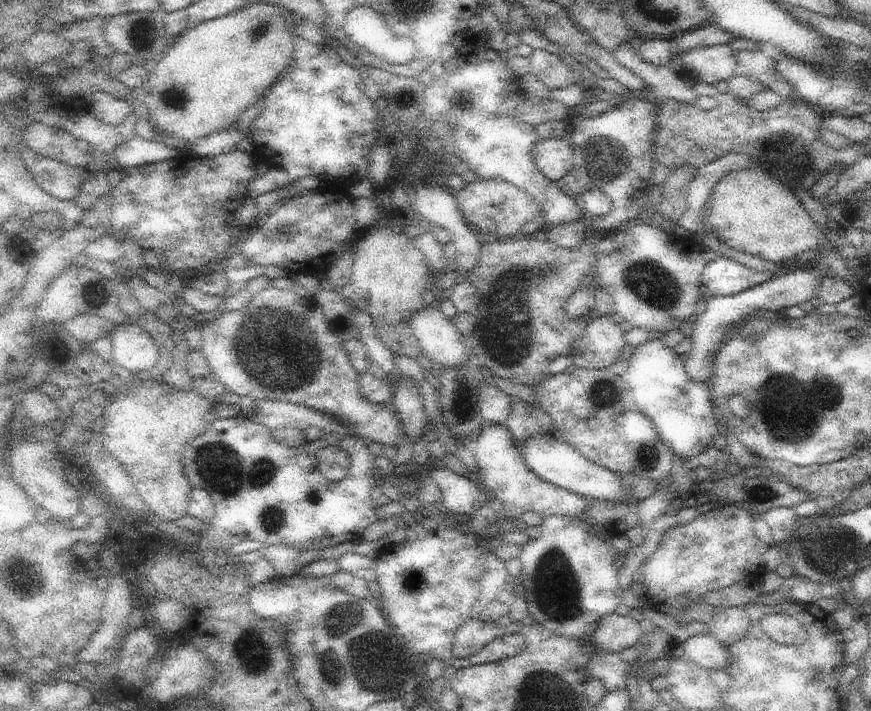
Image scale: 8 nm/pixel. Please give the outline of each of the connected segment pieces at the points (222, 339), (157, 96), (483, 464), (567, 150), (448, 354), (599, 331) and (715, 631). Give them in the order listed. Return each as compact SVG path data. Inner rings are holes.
M270 287L255 294L249 305L239 311L228 311L201 326L204 353L211 372L230 393L238 394L246 401L260 399L288 401L306 405L314 410L337 417L348 426L349 432L366 444L380 442L385 446L398 446L407 438L405 428L392 402L374 404L360 392L360 373L352 366L345 349L345 342L332 334L325 321L324 312L314 298L309 301L293 290Z
M263 2L252 3L247 9L188 28L158 57L155 70L146 84L134 90L134 103L144 104L148 108L146 120L156 133L172 134L174 138L185 140L189 146L218 131L238 125L238 116L263 99L282 72L290 66L296 46L295 24L298 20L302 20L302 17L297 17L283 6Z
M486 425L472 448L472 455L479 466L477 481L484 482L492 491L491 498L498 498L502 504L502 509L497 513L498 517L507 517L511 522L515 522L530 510L539 512L544 517L578 517L582 512L587 512L588 501L585 496L542 480L532 472L520 456L515 440L505 425Z
M552 137L538 141L533 155L538 170L553 183L563 179L573 165L573 150L568 138Z
M432 305L422 307L409 321L423 356L445 368L459 367L468 362L470 352L467 350L467 341L440 308Z
M591 316L587 319L585 333L575 342L573 353L570 357L575 362L575 367L587 369L608 369L614 362L620 362L620 352L626 346L625 332L619 325L618 318L607 316Z
M720 606L712 624L706 624L708 632L721 640L728 647L742 640L751 627L748 611L744 607L728 608Z

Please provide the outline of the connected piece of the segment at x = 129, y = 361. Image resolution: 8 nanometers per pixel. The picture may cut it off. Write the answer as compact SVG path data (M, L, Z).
M122 323L112 336L114 360L130 372L154 372L159 363L160 351L152 335L138 324Z

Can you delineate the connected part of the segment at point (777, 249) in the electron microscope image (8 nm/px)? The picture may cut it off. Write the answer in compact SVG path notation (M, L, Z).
M760 168L731 172L716 185L708 199L706 210L704 210L703 232L713 234L720 242L724 242L734 250L760 256L780 265L790 258L800 257L804 250L821 250L830 243L817 222L803 208L799 199L778 178Z

